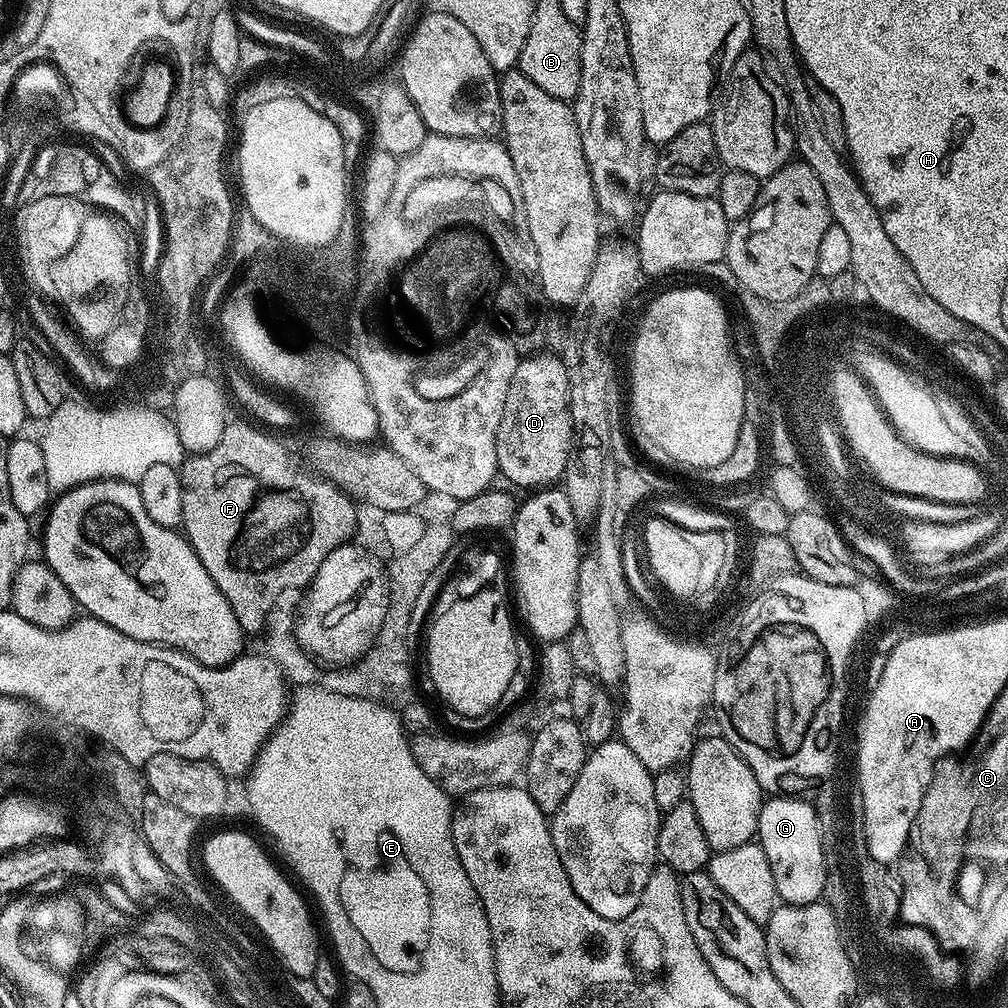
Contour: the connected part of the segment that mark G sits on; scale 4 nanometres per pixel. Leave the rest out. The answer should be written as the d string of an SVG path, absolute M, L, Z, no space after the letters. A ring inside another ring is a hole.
M776 796L761 803L758 843L766 854L766 862L770 862L776 895L783 903L814 904L816 892L820 892L822 882L821 843L817 840L819 831L815 807L807 799Z

